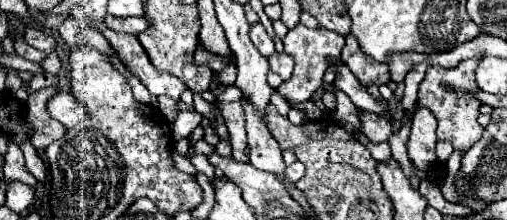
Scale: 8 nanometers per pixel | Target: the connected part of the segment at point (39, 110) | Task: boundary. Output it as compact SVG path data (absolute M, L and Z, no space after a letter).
M43 88L39 92L33 92L25 102L25 120L33 128L31 144L37 150L45 150L51 142L59 140L67 132L67 128L61 122L53 120L45 110L45 104L51 96L53 88Z

